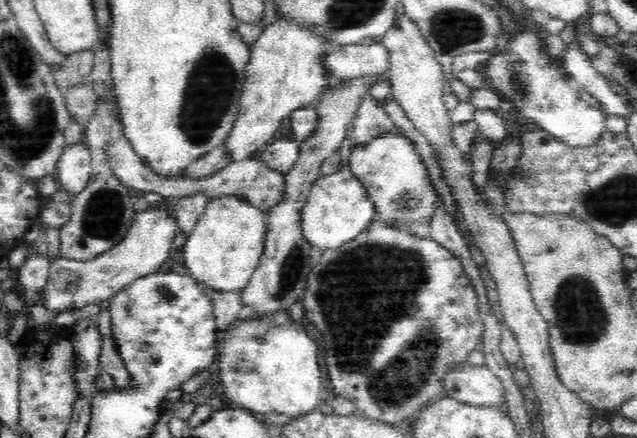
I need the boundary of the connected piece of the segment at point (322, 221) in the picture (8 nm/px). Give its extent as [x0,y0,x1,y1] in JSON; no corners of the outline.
[301,140,375,251]

